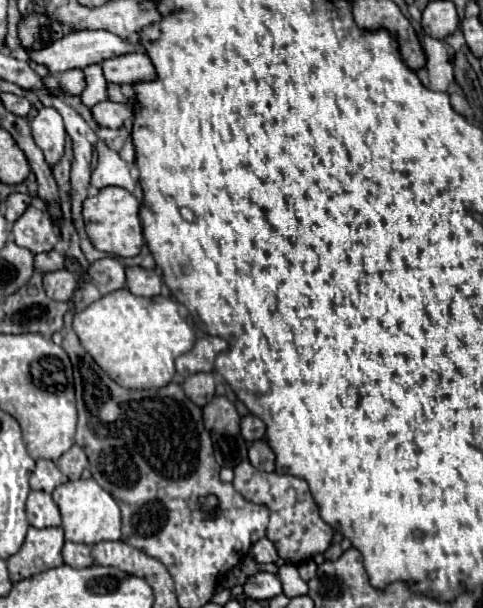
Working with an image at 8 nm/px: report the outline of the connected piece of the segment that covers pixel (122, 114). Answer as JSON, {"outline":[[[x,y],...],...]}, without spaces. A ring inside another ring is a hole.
{"outline":[[[106,100],[92,108],[94,120],[106,128],[122,128],[126,120],[134,118],[134,112],[136,112],[136,102],[120,104],[120,102]]]}

